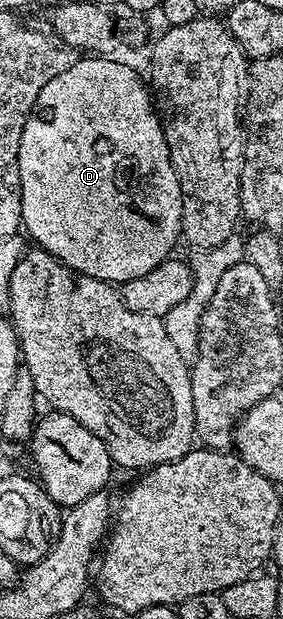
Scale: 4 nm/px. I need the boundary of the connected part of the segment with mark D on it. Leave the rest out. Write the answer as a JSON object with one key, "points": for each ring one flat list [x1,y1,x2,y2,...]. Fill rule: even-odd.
{"points":[[91,55,89,58,75,59,68,70,56,74,56,78,52,78,52,82,48,82,48,86,40,90,40,98,36,98,36,106,24,126,24,134,20,134,20,190,25,235,31,241,34,239,41,251,52,254,72,271,115,286,121,286,132,278,140,278,142,274,148,274,153,268,163,264,173,253,170,251,173,250,174,243,182,236,182,191,178,175,170,161,168,142,164,138,162,121,158,119,152,93,147,81,138,77,137,70,121,64,118,58]]}

